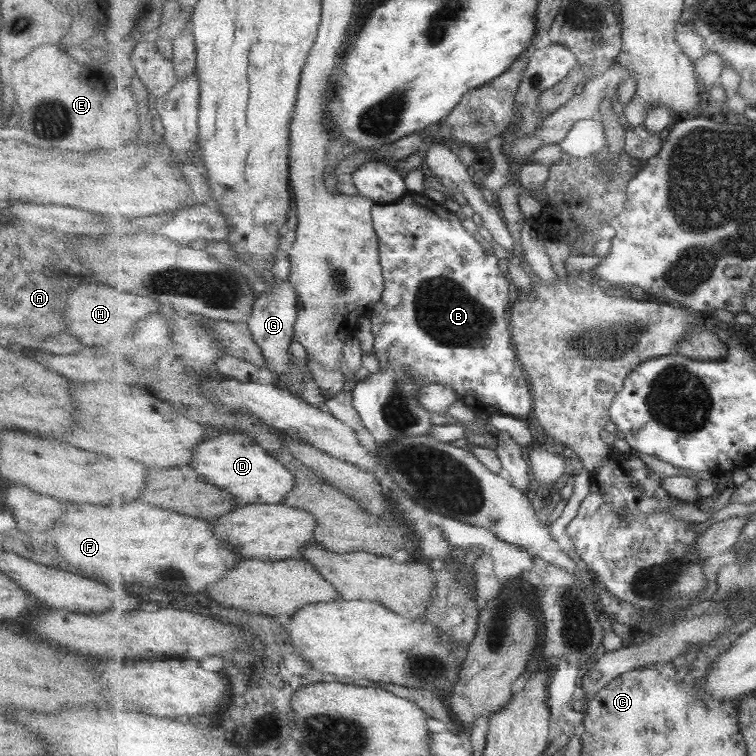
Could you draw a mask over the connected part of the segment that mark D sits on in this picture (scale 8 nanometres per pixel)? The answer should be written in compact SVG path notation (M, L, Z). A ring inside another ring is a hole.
M237 431L216 433L198 444L191 463L204 480L230 492L238 506L279 504L293 490L296 477L271 453L267 453L251 436Z

